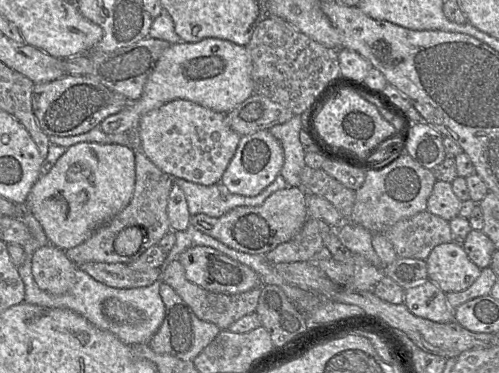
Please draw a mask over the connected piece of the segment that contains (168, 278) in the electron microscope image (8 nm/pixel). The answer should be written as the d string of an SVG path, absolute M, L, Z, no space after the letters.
M174 260L166 266L162 265L161 268L161 280L163 283L172 287L199 319L215 324L220 330L228 329L237 320L245 315L254 313L256 310L262 291L261 287L239 294L215 293L190 282L186 278L184 267L178 260Z

